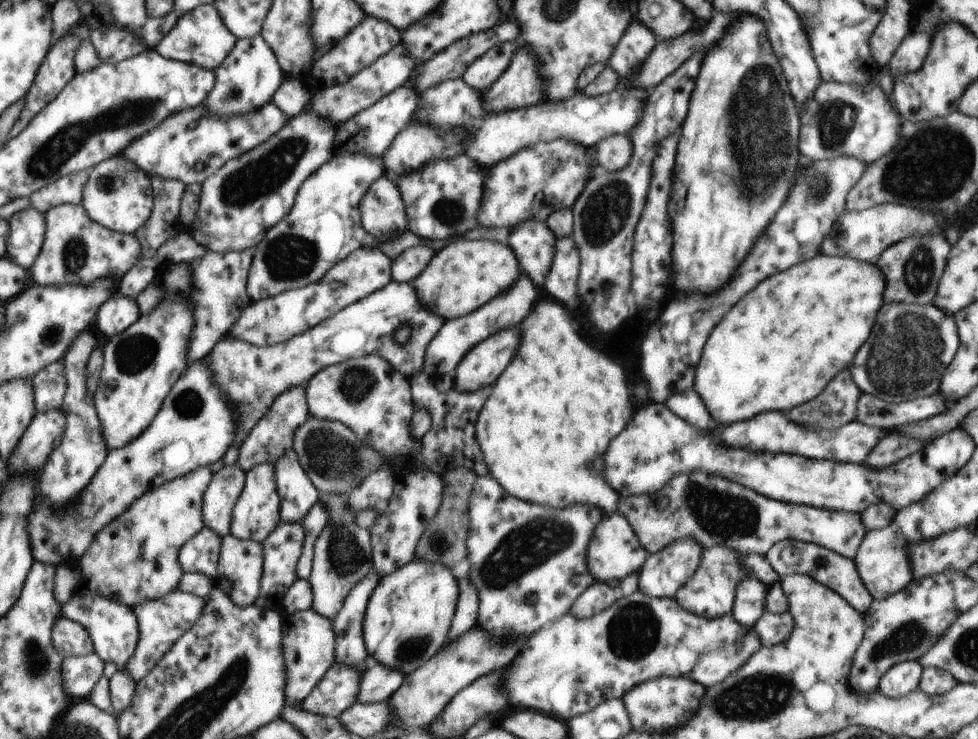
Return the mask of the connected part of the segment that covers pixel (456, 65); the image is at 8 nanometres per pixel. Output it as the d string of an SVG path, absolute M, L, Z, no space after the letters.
M512 20L502 22L502 24L498 24L498 26L490 28L490 30L473 34L472 36L451 44L447 49L444 49L441 53L435 54L425 63L416 64L407 82L415 87L415 91L420 94L421 98L421 94L430 87L436 86L447 80L460 78L462 72L464 72L464 68L468 68L468 65L472 64L472 61L476 60L479 56L482 56L486 50L490 50L490 48L494 48L494 46L500 46L502 42L516 40L518 36L520 36L520 30L518 30L518 26L516 26Z

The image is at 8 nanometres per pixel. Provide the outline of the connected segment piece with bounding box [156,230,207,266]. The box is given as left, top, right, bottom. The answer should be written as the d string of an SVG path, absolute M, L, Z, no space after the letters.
M181 230L166 240L156 251L156 259L165 265L168 262L188 262L194 258L203 258L206 249L192 238L188 231Z

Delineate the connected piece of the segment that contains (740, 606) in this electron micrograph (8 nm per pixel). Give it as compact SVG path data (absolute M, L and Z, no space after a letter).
M749 576L738 585L731 615L740 624L754 627L765 613L766 595L767 586L754 576Z

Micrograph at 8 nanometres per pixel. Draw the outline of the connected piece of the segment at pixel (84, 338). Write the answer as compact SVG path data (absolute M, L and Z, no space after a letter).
M86 328L79 332L69 344L62 358L67 391L60 410L65 416L65 431L60 446L52 452L52 460L48 459L48 464L44 468L44 476L40 476L40 492L44 496L46 506L62 508L66 502L74 500L80 494L80 490L92 480L92 476L96 474L96 470L102 466L102 462L108 456L106 444L100 434L100 421L94 410L93 396L87 391L86 386L87 362L96 346L92 328Z

